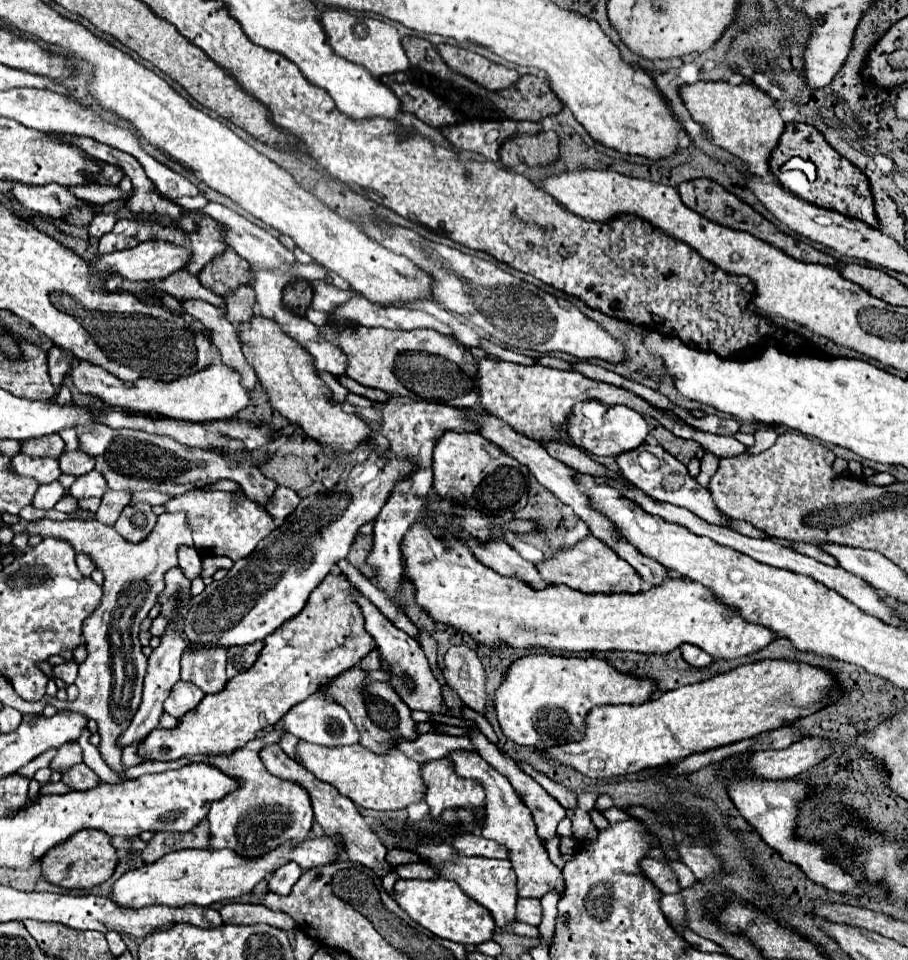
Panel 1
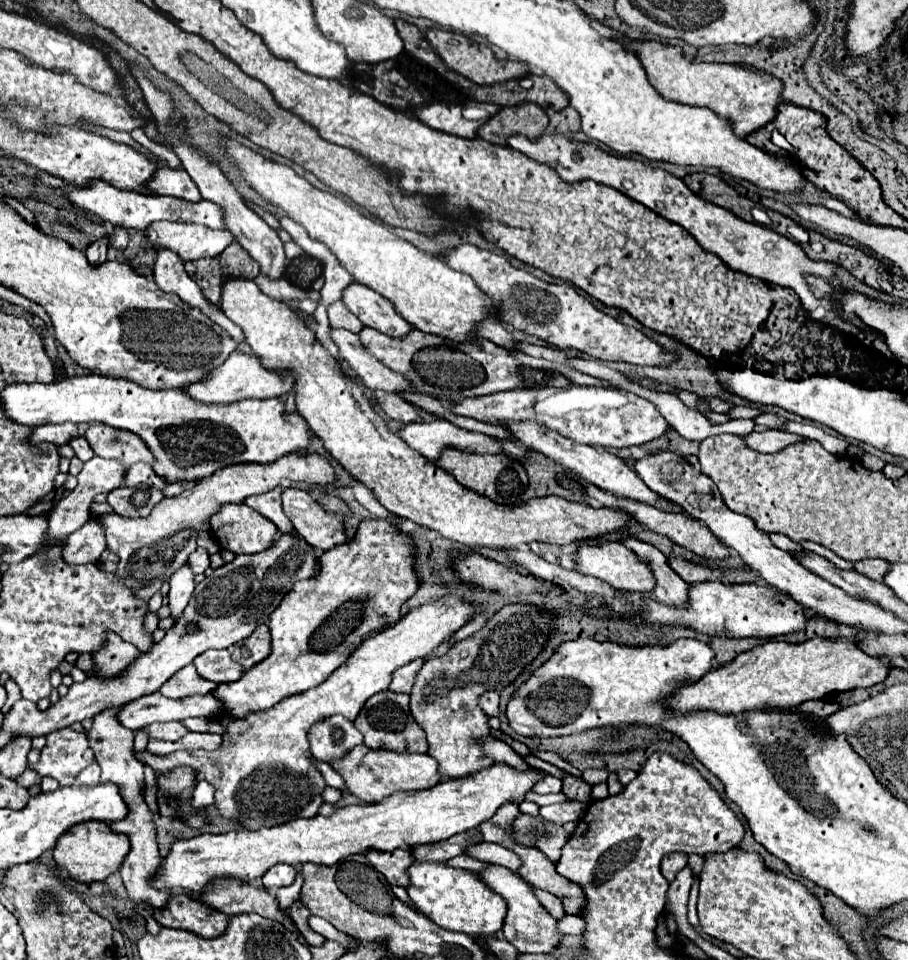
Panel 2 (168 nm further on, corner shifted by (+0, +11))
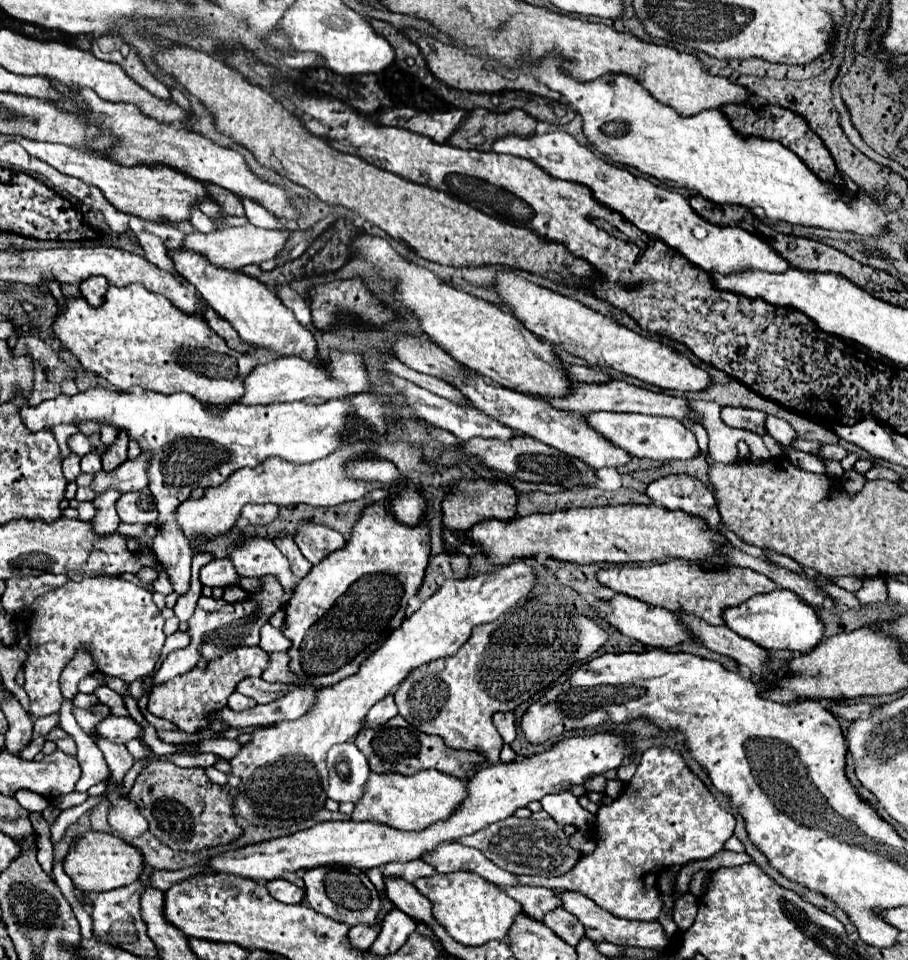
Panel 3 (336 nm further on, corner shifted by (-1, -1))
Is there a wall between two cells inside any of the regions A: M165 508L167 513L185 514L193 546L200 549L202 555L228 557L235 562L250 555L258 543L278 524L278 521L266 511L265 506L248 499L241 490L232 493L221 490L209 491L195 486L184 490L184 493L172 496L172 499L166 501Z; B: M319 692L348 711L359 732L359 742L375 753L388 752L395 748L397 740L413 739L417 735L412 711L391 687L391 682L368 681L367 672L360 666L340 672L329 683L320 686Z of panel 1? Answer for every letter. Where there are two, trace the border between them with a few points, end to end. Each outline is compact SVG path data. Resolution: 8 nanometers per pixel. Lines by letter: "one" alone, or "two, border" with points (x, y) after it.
A: one
B: one

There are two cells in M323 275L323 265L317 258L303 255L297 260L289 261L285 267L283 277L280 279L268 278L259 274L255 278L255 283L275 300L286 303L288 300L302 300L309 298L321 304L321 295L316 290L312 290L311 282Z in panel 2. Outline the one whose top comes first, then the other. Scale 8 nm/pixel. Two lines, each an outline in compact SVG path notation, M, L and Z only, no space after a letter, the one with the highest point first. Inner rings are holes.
M309 255L289 261L283 272L283 278L302 289L311 289L311 282L321 275L323 275L323 265L317 258Z
M261 273L255 278L255 283L265 291L265 294L284 303L291 299L300 301L303 298L309 298L316 302L317 305L321 304L319 292L312 289L302 289L297 285L291 284L288 279L283 277L280 277L280 279L268 278L268 276L263 276Z

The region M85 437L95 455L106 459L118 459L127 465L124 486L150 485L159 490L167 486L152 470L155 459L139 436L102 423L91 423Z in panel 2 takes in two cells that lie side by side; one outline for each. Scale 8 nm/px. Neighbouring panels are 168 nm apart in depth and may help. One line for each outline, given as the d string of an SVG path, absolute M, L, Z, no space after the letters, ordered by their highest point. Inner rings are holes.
M91 423L85 437L95 455L121 460L127 467L133 466L136 461L144 461L150 466L155 462L146 443L131 432L111 428L102 423Z
M136 461L133 466L127 467L127 475L124 478L124 486L139 487L141 485L150 485L159 490L163 490L167 485L162 482L152 466L145 464L144 461Z

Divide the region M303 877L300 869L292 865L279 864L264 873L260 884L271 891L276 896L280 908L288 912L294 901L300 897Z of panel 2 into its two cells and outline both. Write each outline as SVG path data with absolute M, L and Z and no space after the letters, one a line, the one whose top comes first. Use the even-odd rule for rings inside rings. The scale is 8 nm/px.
M279 864L276 867L269 868L262 879L260 884L265 886L267 890L273 891L277 888L288 887L293 884L296 878L298 868L292 865Z
M298 869L293 884L290 884L288 887L282 886L282 888L277 888L272 891L273 895L276 896L276 900L278 900L278 904L280 904L280 908L288 912L294 901L299 899L302 885L304 884L303 877L304 875Z

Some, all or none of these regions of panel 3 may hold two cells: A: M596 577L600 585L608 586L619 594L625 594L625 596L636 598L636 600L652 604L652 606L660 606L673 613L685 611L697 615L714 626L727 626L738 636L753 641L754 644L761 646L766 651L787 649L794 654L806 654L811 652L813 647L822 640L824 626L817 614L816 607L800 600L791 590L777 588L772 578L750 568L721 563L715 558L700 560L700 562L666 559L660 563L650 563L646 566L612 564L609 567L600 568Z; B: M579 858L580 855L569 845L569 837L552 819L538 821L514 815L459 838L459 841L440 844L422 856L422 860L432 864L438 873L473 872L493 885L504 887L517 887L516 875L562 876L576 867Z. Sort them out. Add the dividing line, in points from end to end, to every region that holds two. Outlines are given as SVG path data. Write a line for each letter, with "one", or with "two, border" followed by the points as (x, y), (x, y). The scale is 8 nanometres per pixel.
A: two, border (776, 588), (768, 593), (756, 593), (738, 605), (726, 607), (721, 613), (724, 624)
B: two, border (458, 842), (476, 847), (497, 866), (515, 875)

